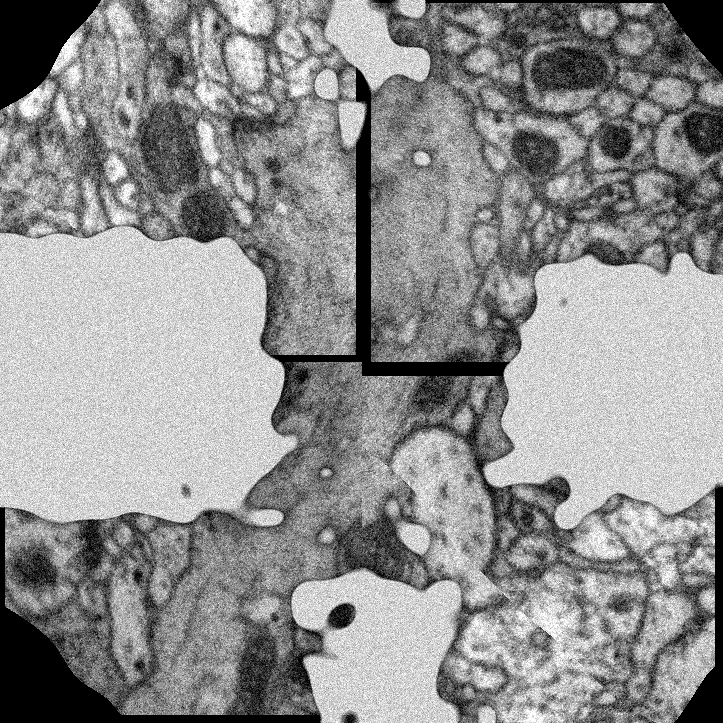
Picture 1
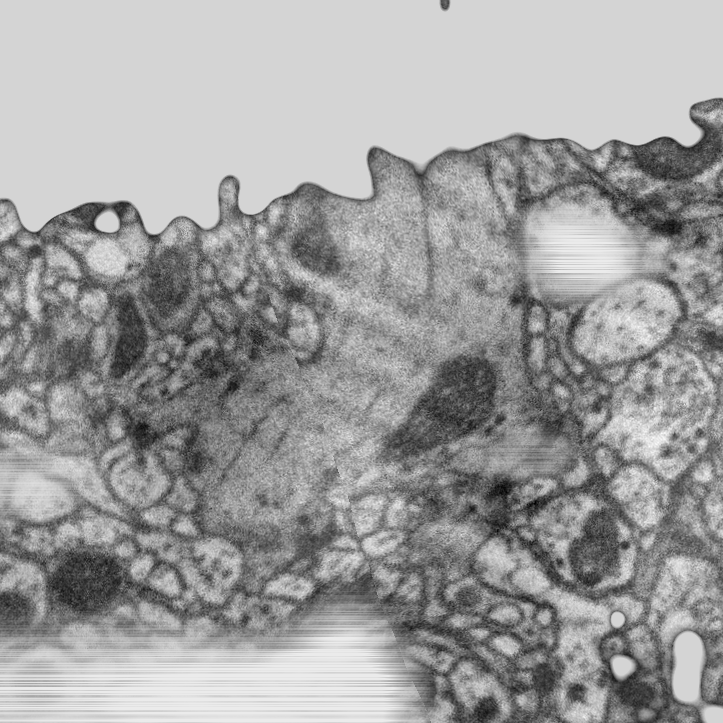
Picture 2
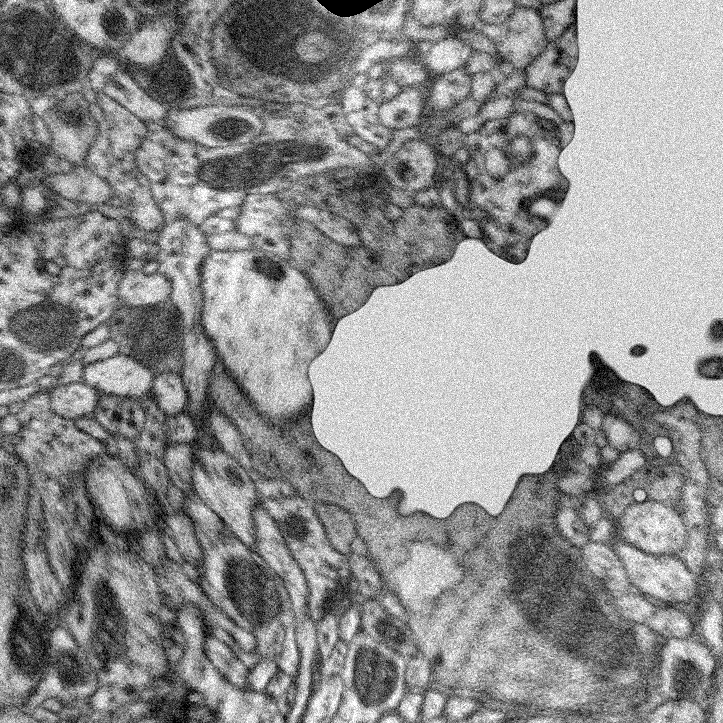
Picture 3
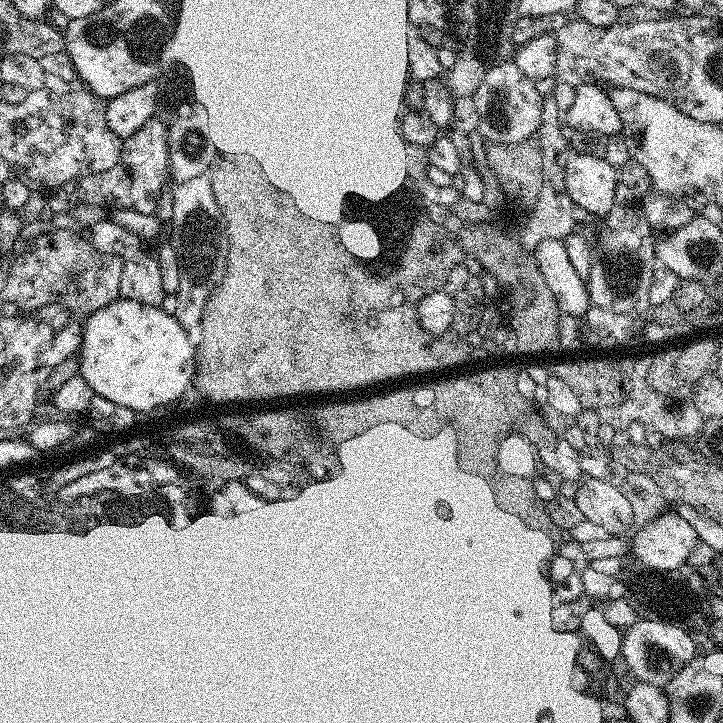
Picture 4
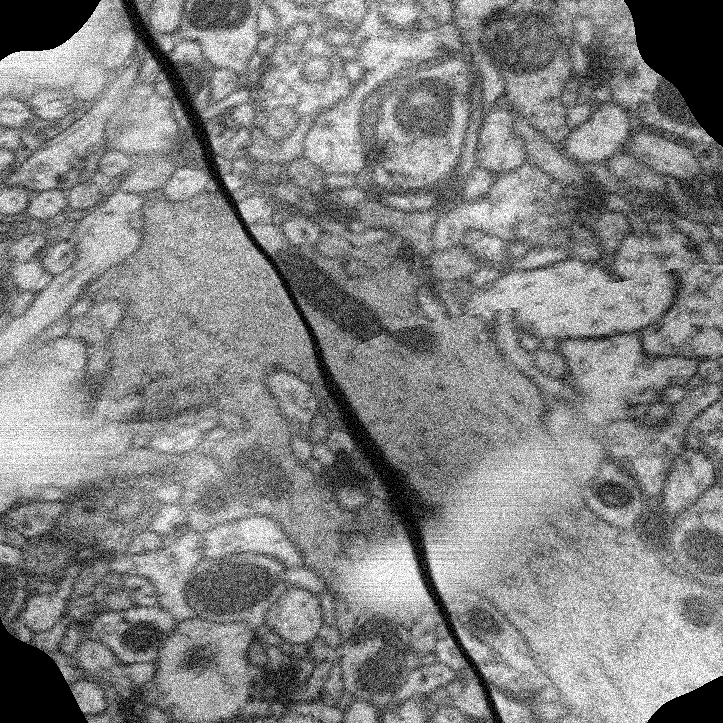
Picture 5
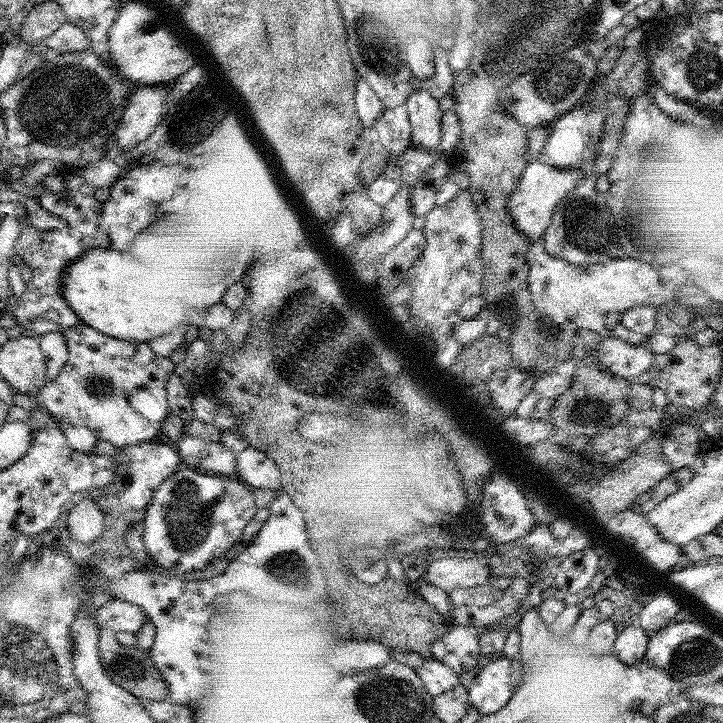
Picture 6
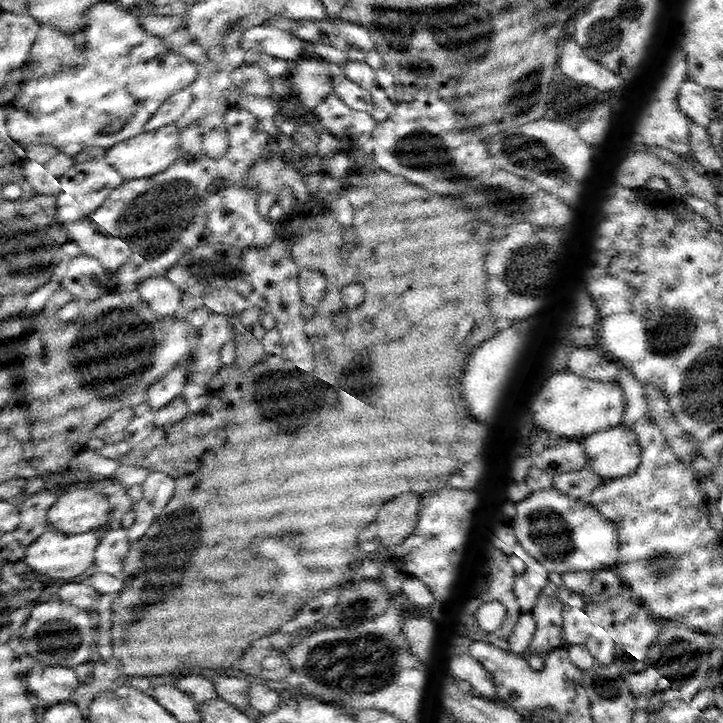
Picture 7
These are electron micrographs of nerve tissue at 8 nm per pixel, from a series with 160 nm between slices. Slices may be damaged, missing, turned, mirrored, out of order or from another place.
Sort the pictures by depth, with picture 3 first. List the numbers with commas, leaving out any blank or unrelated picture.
3, 7, 1, 4, 5, 2, 6

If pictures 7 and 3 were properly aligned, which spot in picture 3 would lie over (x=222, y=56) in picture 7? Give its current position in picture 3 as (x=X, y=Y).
(x=512, y=66)

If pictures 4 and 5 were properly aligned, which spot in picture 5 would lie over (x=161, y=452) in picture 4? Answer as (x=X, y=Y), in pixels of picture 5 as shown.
(x=399, y=206)

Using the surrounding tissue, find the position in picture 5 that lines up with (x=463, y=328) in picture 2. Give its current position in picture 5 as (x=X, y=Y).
(x=456, y=390)

